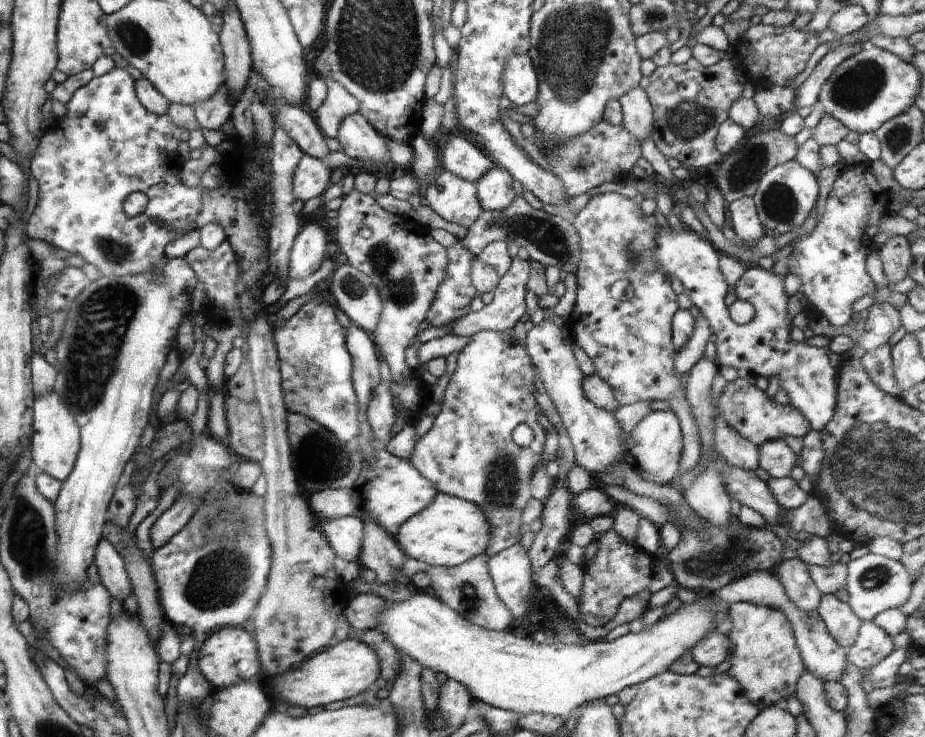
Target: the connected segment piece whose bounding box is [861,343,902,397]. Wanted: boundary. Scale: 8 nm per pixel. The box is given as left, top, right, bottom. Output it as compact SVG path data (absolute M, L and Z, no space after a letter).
M886 343L878 348L866 351L861 357L862 366L880 388L890 396L900 397L902 388L896 384L894 366L892 366L892 347Z

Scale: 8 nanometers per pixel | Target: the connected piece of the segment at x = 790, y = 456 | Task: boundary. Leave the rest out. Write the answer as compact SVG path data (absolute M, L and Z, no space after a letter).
M782 438L768 440L758 446L759 466L764 468L771 478L790 476L792 468L799 463L799 457Z

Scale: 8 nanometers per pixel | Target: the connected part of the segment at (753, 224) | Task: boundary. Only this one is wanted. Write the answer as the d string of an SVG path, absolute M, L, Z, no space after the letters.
M742 197L728 205L728 223L742 242L756 242L765 236L753 197Z

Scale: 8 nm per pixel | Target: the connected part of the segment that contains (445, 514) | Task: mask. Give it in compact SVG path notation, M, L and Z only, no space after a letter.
M438 493L434 500L416 516L400 526L395 541L407 558L422 561L431 567L455 567L482 554L490 542L487 511L467 500Z

